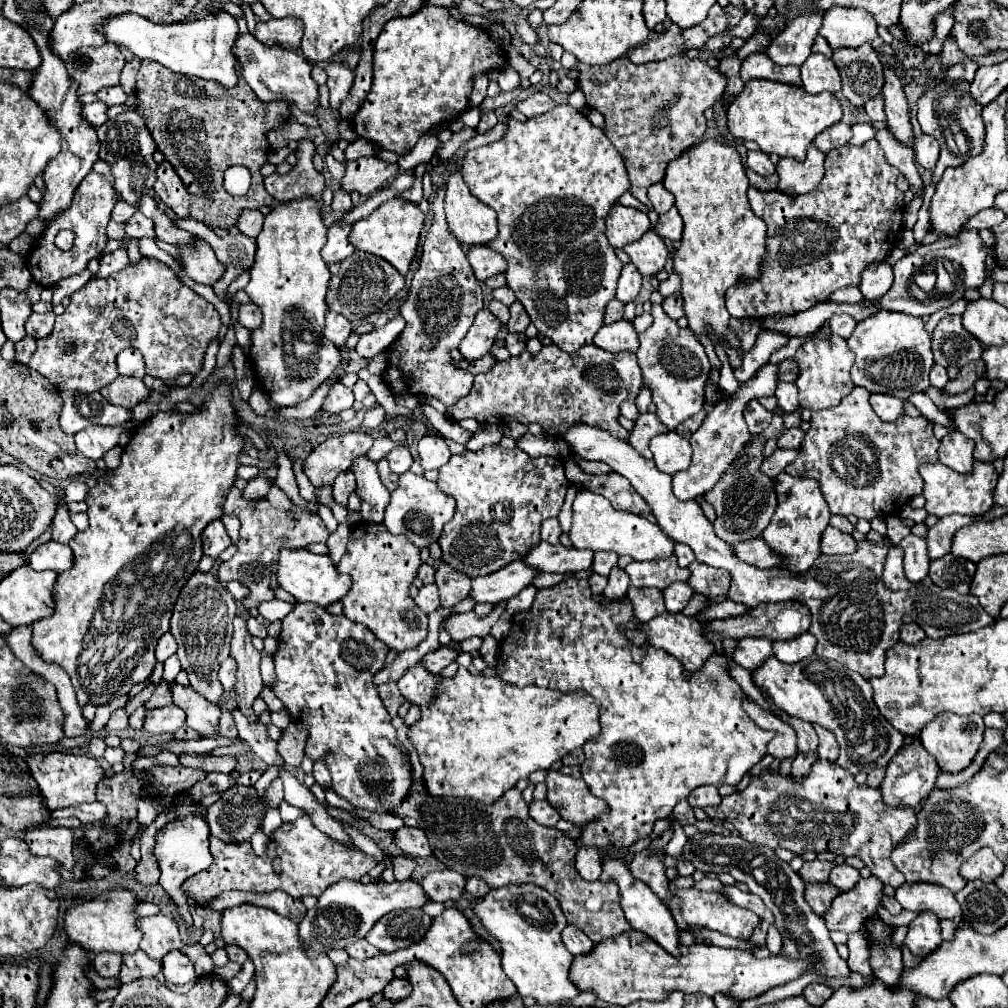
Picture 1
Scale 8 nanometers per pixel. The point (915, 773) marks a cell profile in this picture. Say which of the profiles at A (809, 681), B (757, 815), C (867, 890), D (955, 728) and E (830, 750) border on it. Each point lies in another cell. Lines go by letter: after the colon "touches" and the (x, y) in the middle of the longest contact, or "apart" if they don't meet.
A: touches (894, 756)
B: touches (893, 806)
C: apart
D: touches (930, 754)
E: apart

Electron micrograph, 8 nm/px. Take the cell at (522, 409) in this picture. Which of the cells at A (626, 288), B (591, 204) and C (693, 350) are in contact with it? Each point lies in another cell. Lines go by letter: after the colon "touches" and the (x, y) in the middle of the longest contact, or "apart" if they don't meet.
A: apart
B: touches (571, 352)
C: touches (639, 366)

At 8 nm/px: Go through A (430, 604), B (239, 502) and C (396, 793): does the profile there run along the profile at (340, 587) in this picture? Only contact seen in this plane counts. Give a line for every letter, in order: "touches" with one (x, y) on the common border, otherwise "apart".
A: apart
B: touches (278, 560)
C: touches (312, 602)

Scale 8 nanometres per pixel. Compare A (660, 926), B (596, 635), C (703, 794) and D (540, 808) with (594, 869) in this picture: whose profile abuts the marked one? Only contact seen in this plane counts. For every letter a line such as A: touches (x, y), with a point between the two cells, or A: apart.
A: touches (602, 866)
B: touches (590, 846)
C: apart
D: apart

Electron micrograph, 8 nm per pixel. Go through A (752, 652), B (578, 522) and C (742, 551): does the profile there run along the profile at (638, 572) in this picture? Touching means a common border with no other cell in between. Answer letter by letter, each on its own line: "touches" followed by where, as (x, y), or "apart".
A: apart
B: touches (653, 559)
C: apart

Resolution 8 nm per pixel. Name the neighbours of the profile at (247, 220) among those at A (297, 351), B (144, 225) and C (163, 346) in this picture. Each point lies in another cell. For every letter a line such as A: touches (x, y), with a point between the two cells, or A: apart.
A: touches (262, 227)
B: apart
C: apart

